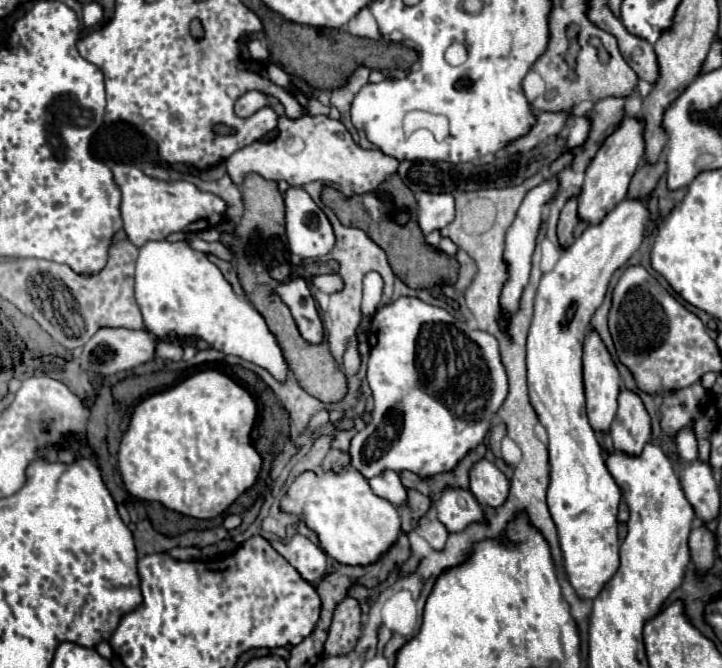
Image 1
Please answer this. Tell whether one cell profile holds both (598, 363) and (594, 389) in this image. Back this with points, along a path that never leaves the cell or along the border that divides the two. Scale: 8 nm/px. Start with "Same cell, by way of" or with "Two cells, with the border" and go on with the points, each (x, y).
Same cell, by way of (594, 377)

